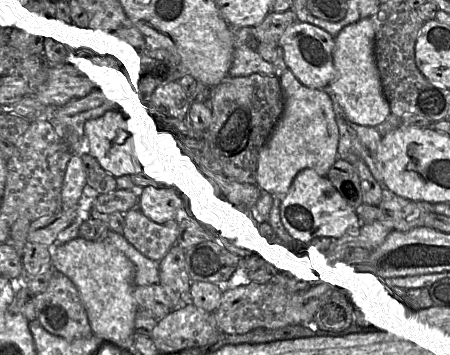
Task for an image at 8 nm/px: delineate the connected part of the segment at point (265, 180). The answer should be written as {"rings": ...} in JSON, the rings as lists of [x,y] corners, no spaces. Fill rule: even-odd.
{"rings":[[[289,69],[279,81],[284,109],[259,153],[256,185],[261,192],[283,196],[302,170],[314,170],[319,176],[328,174],[338,159],[338,127],[331,100],[323,90],[303,85]]]}

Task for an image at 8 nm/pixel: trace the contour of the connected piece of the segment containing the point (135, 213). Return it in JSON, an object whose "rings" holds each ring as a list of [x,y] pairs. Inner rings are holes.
{"rings":[[[138,207],[127,211],[124,218],[122,235],[145,257],[159,263],[175,245],[178,220],[158,224],[147,218]]]}

